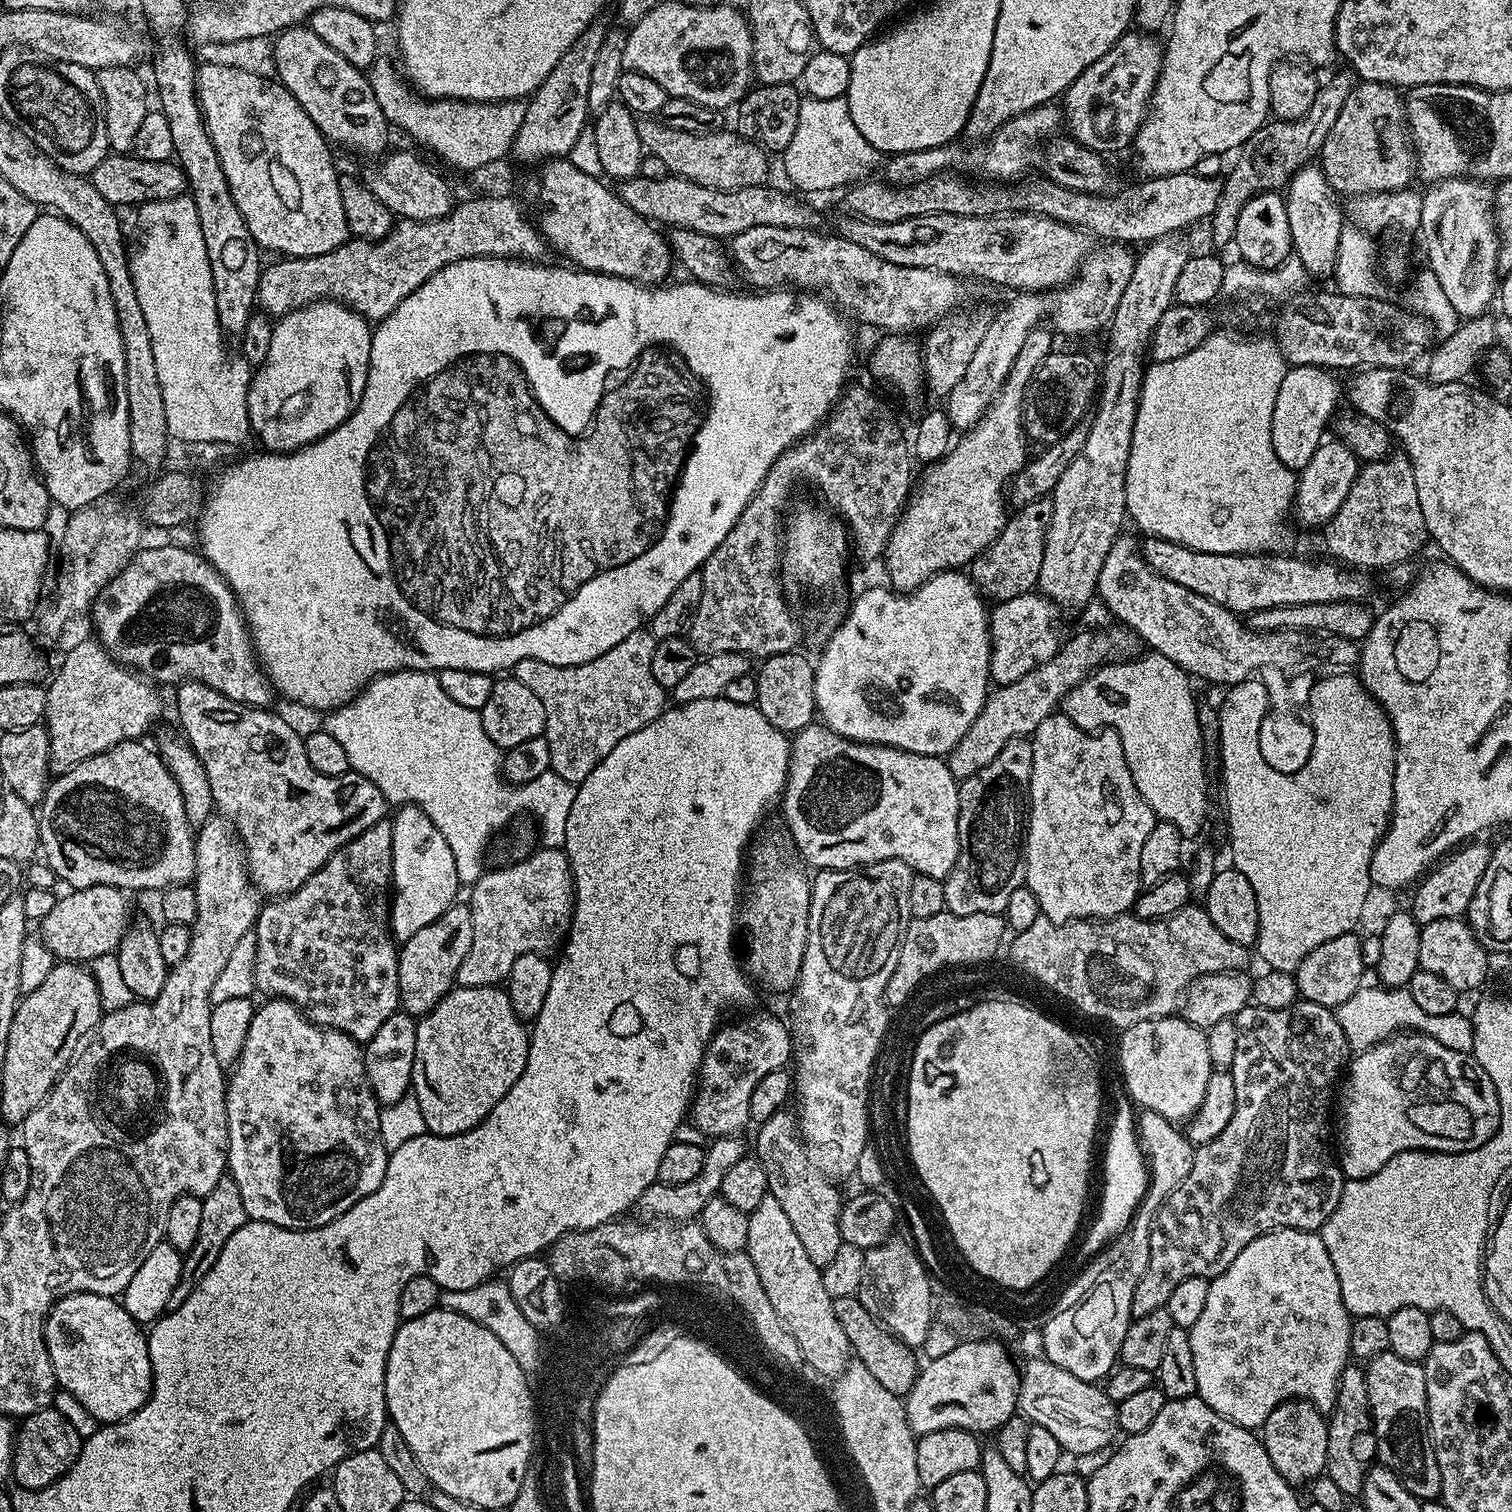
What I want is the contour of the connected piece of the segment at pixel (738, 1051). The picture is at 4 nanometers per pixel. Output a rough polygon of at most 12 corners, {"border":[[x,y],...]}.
{"border":[[776,1016],[726,1024],[704,1051],[690,1124],[743,1133],[750,1094],[794,1056]]}

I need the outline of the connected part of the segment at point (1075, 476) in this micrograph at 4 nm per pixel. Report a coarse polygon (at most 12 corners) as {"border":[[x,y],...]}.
{"border":[[1135,257],[1086,446],[1050,493],[1039,591],[1084,608],[1126,524],[1152,335],[1190,257]]}

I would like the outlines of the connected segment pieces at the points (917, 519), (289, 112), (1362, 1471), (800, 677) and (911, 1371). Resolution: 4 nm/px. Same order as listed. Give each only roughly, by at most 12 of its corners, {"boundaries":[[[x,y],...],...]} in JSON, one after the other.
{"boundaries":[[[1026,334],[986,414],[923,469],[884,547],[901,594],[971,565],[1030,459]],[[201,63],[196,97],[261,249],[350,236],[329,141],[279,79]],[[1350,1362],[1327,1421],[1324,1471],[1359,1497],[1377,1459],[1366,1371]],[[767,657],[756,707],[778,731],[817,719],[813,661]],[[859,1295],[832,1301],[851,1355],[890,1394],[907,1397],[917,1353]]]}

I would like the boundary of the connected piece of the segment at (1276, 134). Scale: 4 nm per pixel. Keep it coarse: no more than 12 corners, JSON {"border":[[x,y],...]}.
{"border":[[1348,70],[1321,85],[1301,120],[1271,119],[1223,179],[1208,222],[1235,241],[1260,192],[1285,189],[1319,157],[1356,85]]}

